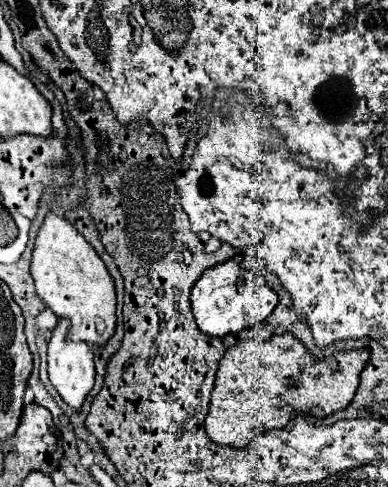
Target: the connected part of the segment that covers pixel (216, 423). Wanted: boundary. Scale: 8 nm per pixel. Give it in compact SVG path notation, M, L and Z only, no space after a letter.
M292 333L274 335L268 341L240 341L220 361L210 413L206 417L206 433L218 445L246 447L262 433L286 427L292 411L322 419L346 409L358 389L360 371L368 365L368 359L368 349L352 349L316 361Z

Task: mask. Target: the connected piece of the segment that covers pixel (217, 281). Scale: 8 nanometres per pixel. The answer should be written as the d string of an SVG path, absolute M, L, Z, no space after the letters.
M238 255L230 259L228 263L216 265L210 271L204 271L204 275L198 279L198 283L192 289L192 313L196 317L196 323L200 331L212 337L222 337L226 333L238 333L246 327L258 325L264 321L276 307L278 295L268 285L268 281L262 275L256 275L252 271L242 269L244 257Z

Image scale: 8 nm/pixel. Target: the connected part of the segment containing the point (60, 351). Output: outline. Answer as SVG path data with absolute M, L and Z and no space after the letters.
M60 319L58 321L58 327L54 329L52 339L48 341L48 375L50 375L52 385L60 393L60 397L70 407L74 407L76 411L80 411L86 395L94 387L94 377L96 377L94 355L92 355L92 349L90 349L88 343L82 343L82 341L80 343L74 343L70 339L70 331L68 331L66 319Z

